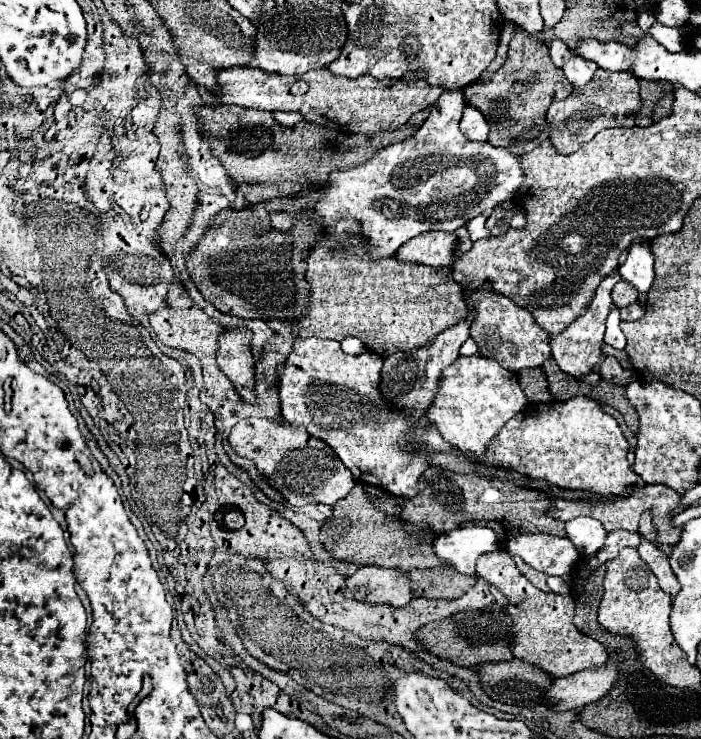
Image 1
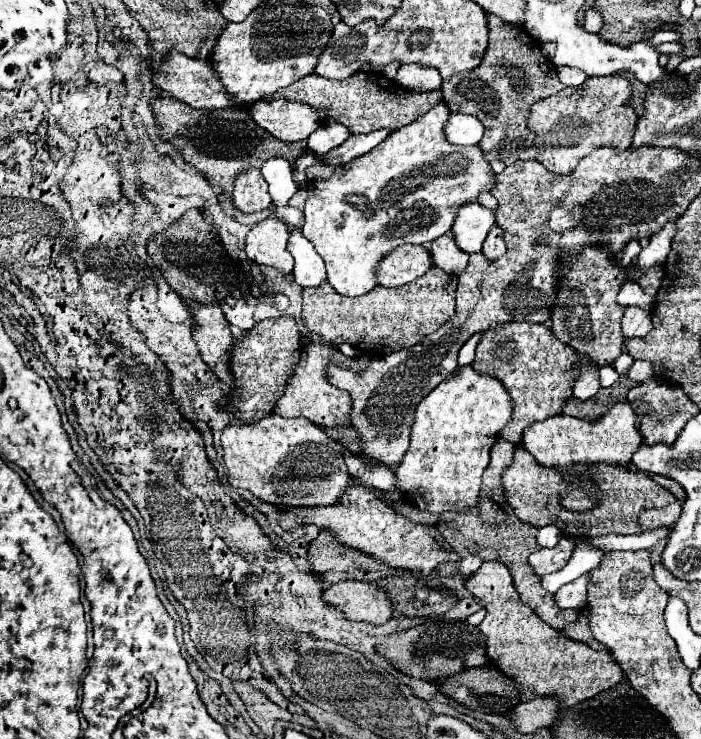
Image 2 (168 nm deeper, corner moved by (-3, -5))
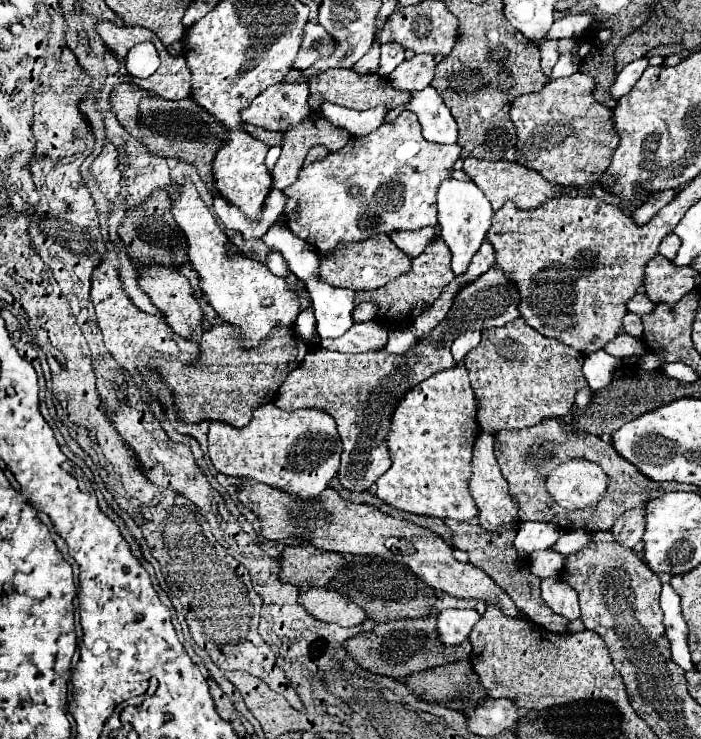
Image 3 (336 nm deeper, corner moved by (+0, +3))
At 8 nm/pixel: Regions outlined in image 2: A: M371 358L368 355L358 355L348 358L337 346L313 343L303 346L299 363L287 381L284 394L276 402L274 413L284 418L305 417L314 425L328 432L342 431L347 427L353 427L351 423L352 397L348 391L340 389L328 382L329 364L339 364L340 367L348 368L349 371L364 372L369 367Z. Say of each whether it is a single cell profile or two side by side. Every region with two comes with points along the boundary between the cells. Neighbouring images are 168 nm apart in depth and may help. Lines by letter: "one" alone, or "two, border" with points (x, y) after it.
A: one

